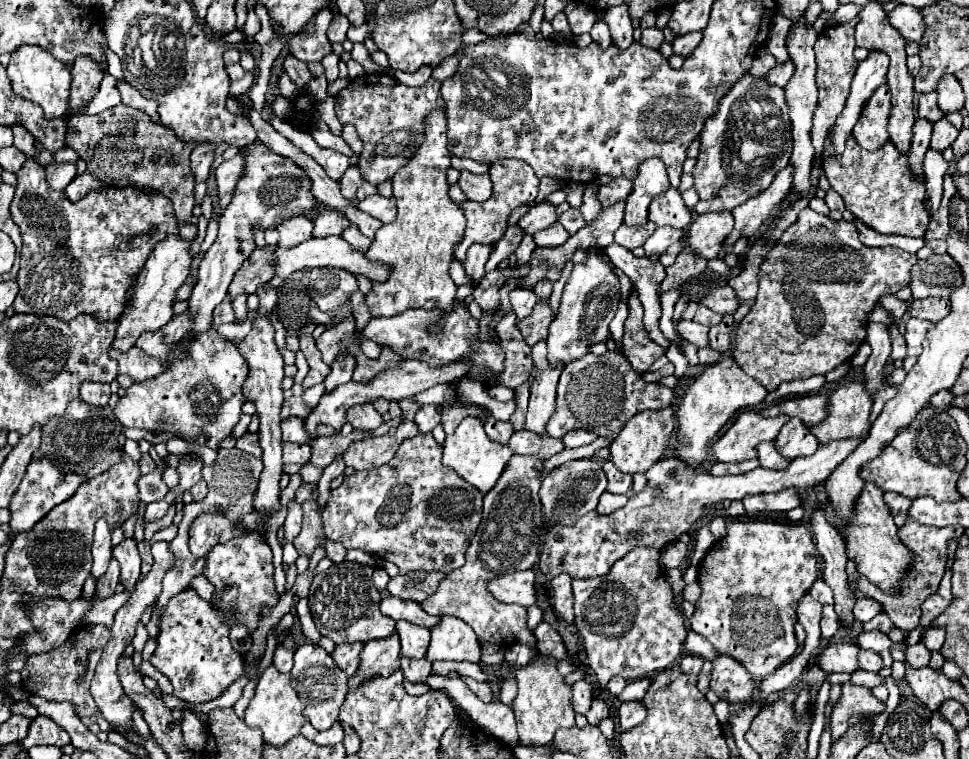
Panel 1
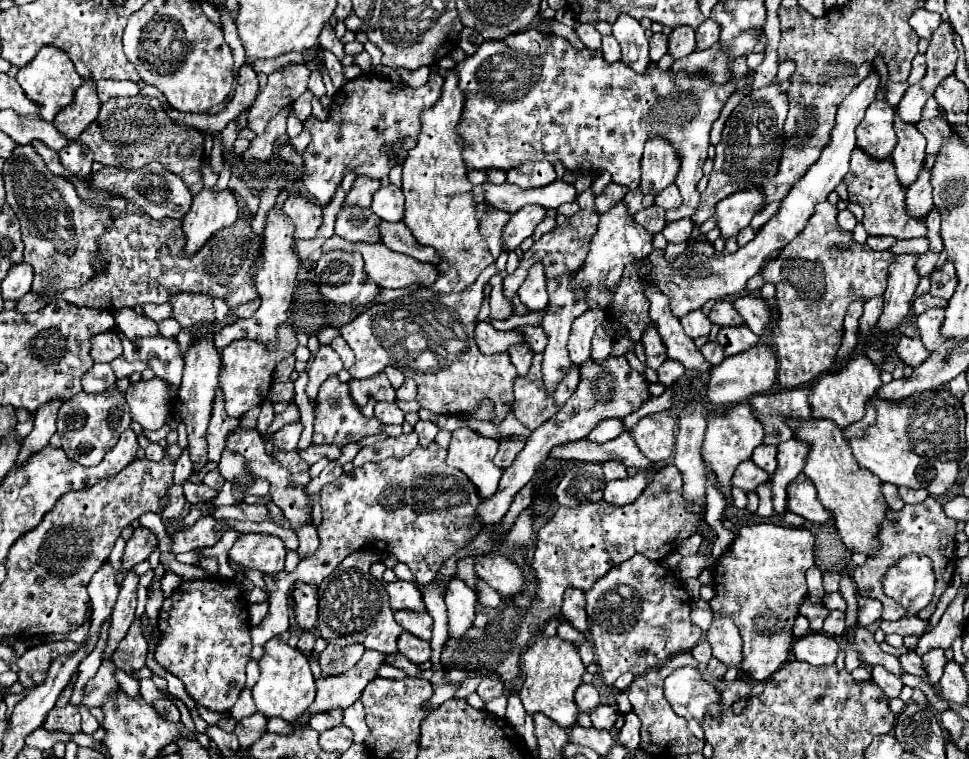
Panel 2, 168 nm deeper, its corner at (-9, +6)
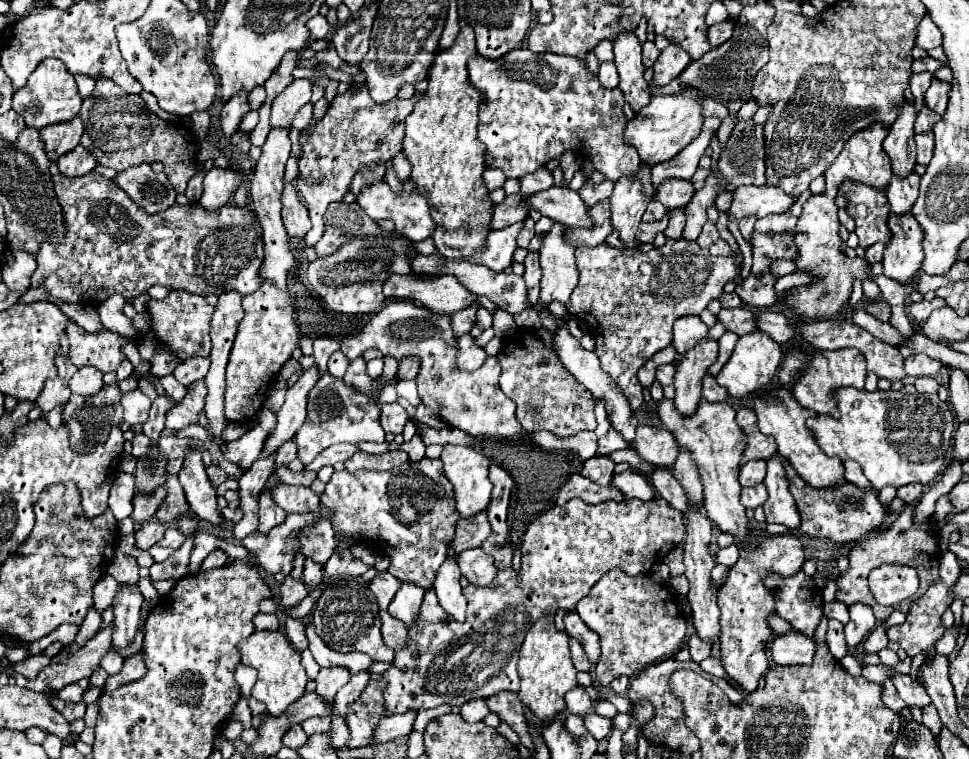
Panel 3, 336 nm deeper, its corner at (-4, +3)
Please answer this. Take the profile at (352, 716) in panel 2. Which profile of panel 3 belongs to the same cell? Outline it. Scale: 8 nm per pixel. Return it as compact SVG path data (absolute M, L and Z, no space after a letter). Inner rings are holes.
M360 672L360 674L354 674L354 676L346 682L346 686L342 686L342 688L338 690L334 708L338 710L340 716L346 714L346 706L348 706L350 702L354 702L356 698L360 698L360 694L362 694L362 690L366 688L368 680L370 680L370 674L368 674L368 672Z

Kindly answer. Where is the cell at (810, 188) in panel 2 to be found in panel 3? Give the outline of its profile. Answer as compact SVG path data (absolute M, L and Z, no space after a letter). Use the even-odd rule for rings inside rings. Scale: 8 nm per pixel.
M668 238L662 248L652 248L646 254L640 254L638 250L620 252L604 244L594 248L578 246L576 264L580 270L580 280L570 296L570 302L566 304L568 312L582 324L586 320L588 332L596 340L594 354L600 358L602 370L608 372L612 380L622 388L632 410L642 404L642 386L636 378L636 372L650 356L664 350L672 342L674 322L682 316L700 316L710 300L720 298L724 284L740 274L740 268L734 264L734 256L710 256L710 252L702 250L696 242L684 242L682 238Z

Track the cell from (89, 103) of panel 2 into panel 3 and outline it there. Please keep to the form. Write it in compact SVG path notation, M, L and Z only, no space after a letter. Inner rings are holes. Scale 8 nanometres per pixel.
M76 116L72 122L60 122L56 126L46 126L44 130L40 130L40 140L44 144L44 152L46 156L56 162L60 156L68 154L72 148L76 148L80 144L80 134L82 134L84 126L80 116Z

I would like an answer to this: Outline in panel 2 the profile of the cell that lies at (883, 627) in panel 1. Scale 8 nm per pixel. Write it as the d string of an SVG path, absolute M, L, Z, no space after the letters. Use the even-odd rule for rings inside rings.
M901 617L899 621L881 621L881 631L885 635L899 633L899 635L923 635L927 621L921 621L919 617Z

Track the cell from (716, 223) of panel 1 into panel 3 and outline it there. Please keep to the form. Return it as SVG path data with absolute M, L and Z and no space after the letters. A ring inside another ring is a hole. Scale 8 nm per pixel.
M740 186L734 190L732 214L740 220L744 214L756 214L764 218L766 214L784 214L796 202L796 196L786 194L780 188L772 186Z

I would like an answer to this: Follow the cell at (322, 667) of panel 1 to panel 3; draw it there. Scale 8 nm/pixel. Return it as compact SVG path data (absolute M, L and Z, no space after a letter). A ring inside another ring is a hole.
M320 716L320 718L308 718L304 724L302 724L304 732L310 736L310 734L322 734L322 732L328 732L330 728L330 718L328 716Z

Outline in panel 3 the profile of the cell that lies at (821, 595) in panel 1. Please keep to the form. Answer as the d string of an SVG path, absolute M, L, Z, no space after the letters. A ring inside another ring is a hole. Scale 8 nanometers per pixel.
M828 602L824 604L824 616L836 618L842 624L848 624L848 608L842 602Z

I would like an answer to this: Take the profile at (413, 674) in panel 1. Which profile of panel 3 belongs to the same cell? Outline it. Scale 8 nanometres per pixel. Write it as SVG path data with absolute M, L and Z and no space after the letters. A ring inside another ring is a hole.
M380 610L380 620L382 620L382 638L384 638L384 644L390 646L390 648L404 646L406 624L396 620L394 616L390 616L388 610Z

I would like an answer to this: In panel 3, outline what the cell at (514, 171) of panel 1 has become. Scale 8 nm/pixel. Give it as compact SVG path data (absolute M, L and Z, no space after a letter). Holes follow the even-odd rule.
M542 166L542 168L536 170L534 174L526 174L526 176L520 180L520 184L522 184L520 192L536 194L536 192L546 190L548 186L552 186L554 180L552 180L552 172L550 172L546 166Z

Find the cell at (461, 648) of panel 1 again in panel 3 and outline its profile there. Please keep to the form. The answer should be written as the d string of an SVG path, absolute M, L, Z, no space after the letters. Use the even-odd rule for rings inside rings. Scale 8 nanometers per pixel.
M452 552L446 556L444 564L436 572L434 590L440 600L440 606L456 620L464 620L466 598L460 588L460 570L458 570L458 564L456 564L456 558Z

